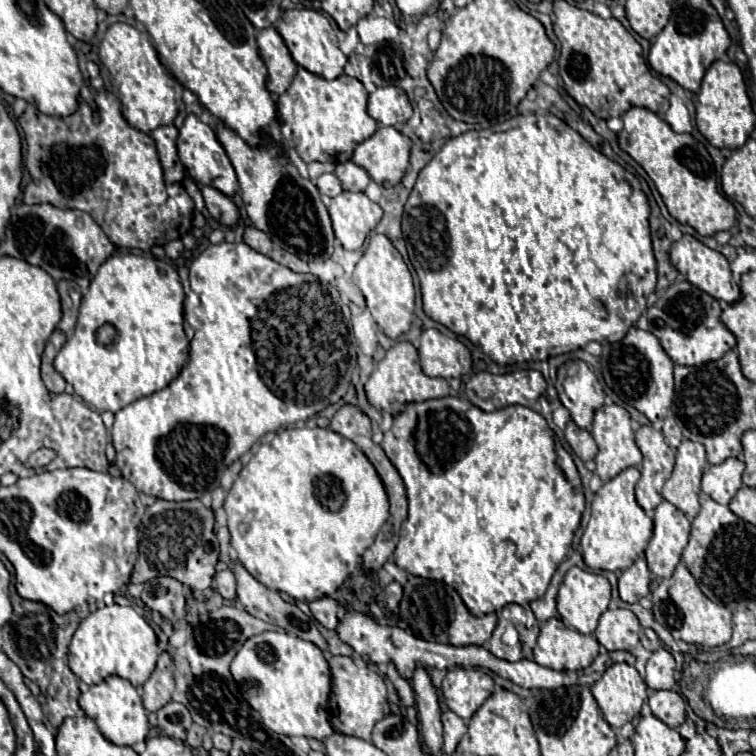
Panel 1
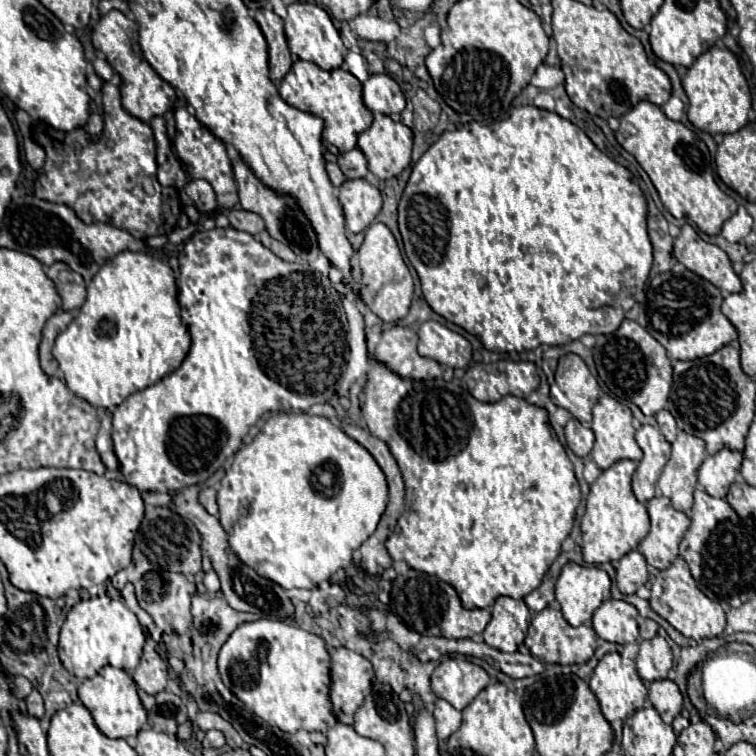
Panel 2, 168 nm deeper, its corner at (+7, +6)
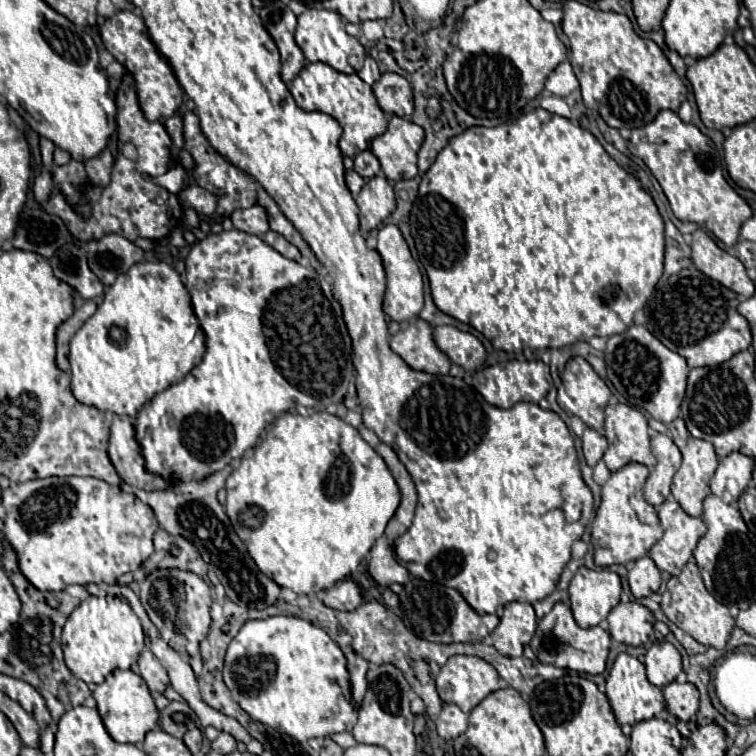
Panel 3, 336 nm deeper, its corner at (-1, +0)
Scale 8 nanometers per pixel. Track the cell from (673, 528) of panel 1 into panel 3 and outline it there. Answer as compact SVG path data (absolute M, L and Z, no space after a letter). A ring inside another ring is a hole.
M667 498L657 508L657 512L665 534L651 548L651 558L661 572L669 572L675 576L691 560L693 548L707 528L701 518L685 514L673 498Z

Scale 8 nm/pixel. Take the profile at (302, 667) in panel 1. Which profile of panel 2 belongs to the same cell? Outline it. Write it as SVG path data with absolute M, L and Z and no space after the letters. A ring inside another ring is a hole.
M255 620L237 626L219 652L219 672L229 676L231 692L267 724L295 734L297 730L327 732L337 724L329 700L329 652L325 640L281 620Z

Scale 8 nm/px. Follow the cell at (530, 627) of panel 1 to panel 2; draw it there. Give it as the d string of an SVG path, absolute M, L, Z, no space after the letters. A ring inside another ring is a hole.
M501 596L491 608L491 622L483 630L483 638L489 646L501 652L512 653L518 650L519 642L527 634L531 622L531 612L523 600L513 600Z

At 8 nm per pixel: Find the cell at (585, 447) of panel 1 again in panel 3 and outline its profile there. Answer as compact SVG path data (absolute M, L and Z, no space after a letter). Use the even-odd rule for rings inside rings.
M587 428L581 436L581 442L583 442L583 456L585 456L587 464L595 466L601 460L603 452L607 450L607 438L601 432Z

